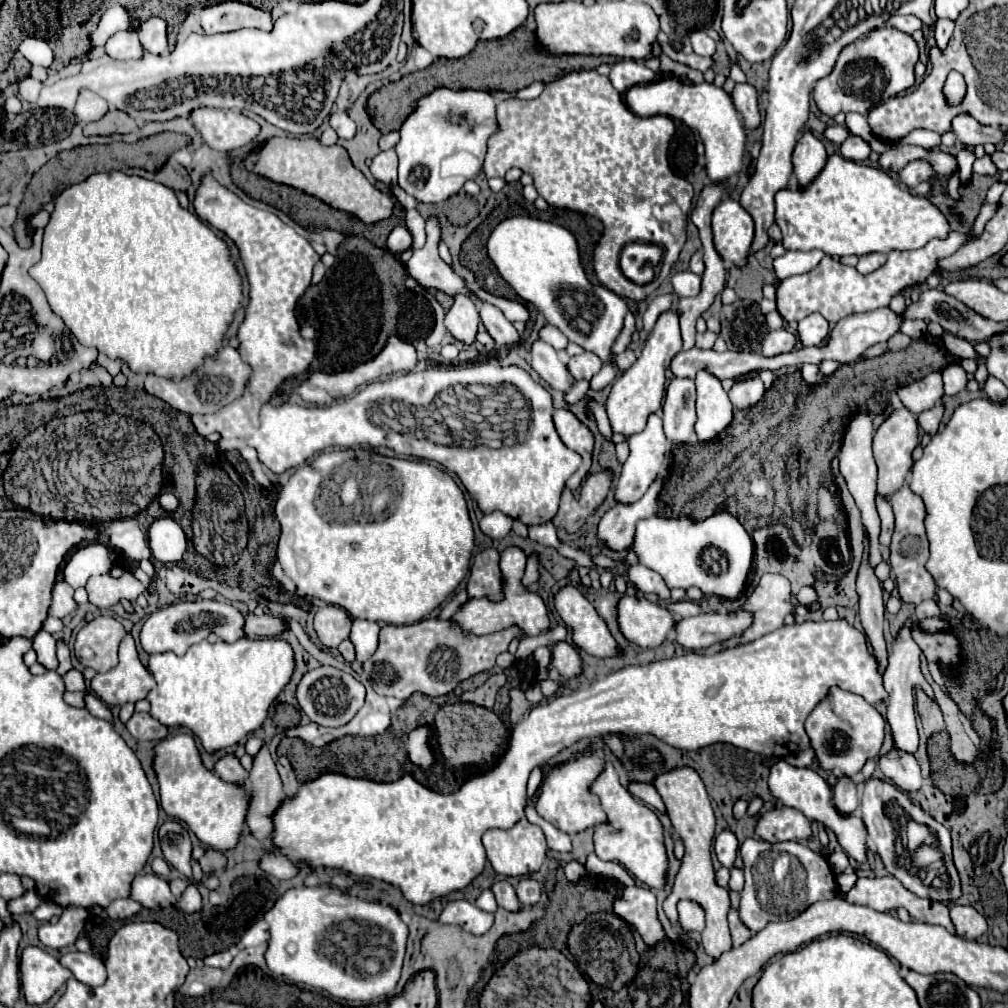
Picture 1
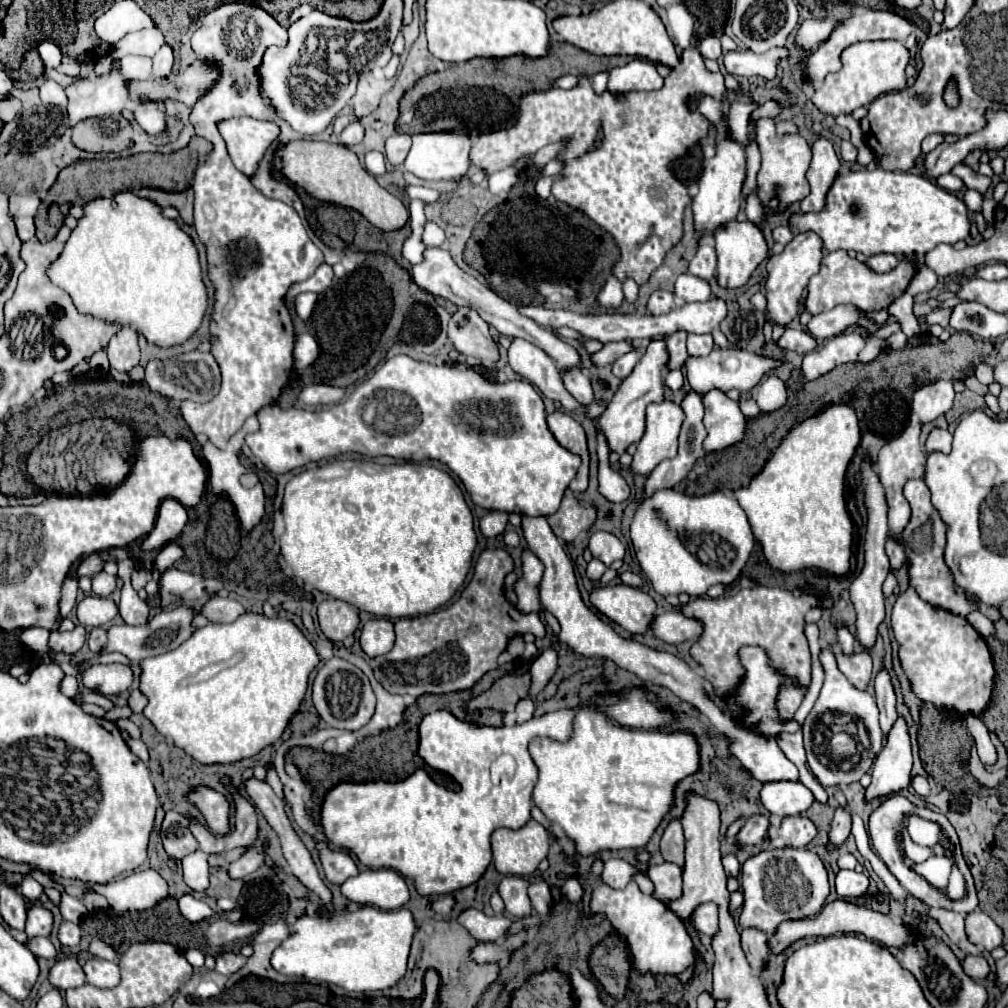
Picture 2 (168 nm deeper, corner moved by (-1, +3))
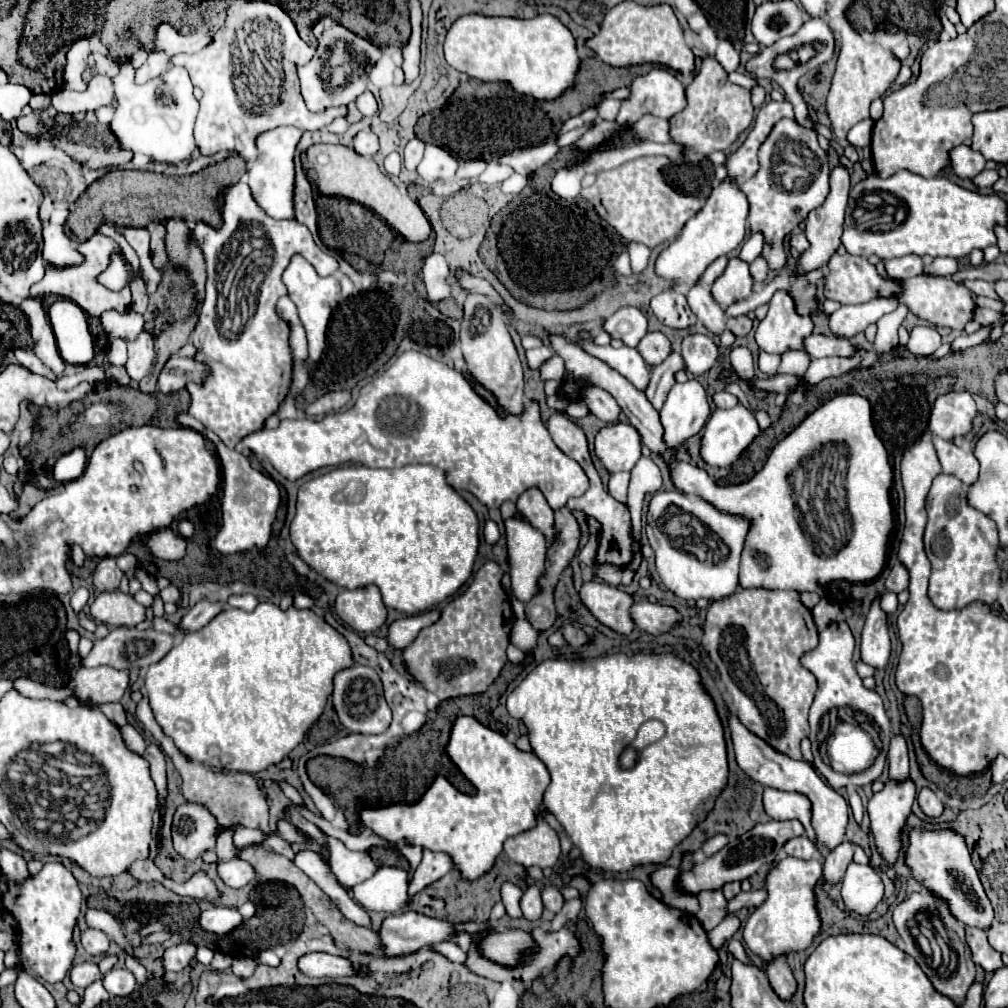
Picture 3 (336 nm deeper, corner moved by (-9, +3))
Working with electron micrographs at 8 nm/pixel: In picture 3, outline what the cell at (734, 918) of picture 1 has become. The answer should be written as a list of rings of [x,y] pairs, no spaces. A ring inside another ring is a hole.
[[[784,954],[774,956],[774,960],[770,960],[766,964],[766,974],[768,974],[768,980],[770,980],[774,992],[778,992],[778,996],[782,1000],[788,1000],[796,992],[796,980],[792,976],[792,970],[790,970]]]

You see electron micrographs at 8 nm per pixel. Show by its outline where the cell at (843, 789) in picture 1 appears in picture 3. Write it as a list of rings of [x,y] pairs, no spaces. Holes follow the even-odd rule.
[[[844,840],[834,850],[830,850],[824,862],[824,880],[826,882],[842,880],[846,866],[852,862],[852,854],[854,854],[854,844],[850,840]]]

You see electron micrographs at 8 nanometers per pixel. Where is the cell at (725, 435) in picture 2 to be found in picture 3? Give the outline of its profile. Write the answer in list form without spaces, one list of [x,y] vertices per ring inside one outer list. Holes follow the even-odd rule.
[[[736,404],[734,408],[716,408],[712,416],[708,418],[704,426],[704,436],[702,436],[702,458],[706,464],[719,468],[719,477],[712,477],[716,481],[723,480],[729,476],[734,460],[744,452],[744,448],[760,434],[758,422],[754,414],[742,406]]]

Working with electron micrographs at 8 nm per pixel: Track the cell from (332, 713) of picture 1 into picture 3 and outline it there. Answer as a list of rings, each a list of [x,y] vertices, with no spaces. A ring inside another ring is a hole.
[[[352,664],[350,668],[340,670],[334,676],[334,692],[332,692],[332,702],[334,702],[334,710],[340,718],[340,722],[350,730],[350,732],[358,732],[358,734],[382,734],[392,720],[390,708],[382,696],[382,682],[378,678],[378,674],[368,668],[368,666],[360,666],[360,664]]]

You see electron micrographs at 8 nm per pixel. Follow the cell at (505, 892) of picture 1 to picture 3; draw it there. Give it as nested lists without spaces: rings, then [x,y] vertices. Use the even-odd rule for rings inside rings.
[[[538,886],[524,888],[524,894],[520,898],[520,908],[526,920],[538,920],[542,914],[542,898]]]

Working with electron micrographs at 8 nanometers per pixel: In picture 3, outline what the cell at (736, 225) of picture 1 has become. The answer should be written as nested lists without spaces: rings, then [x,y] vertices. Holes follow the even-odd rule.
[[[736,256],[728,260],[724,274],[712,284],[712,296],[718,300],[718,304],[722,304],[722,308],[726,308],[742,298],[748,298],[752,284],[754,278],[750,274],[750,264]]]

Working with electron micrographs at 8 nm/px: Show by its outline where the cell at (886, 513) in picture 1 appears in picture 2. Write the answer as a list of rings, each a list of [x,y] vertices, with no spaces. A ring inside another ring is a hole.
[[[888,538],[888,542],[886,542],[886,554],[888,554],[888,558],[890,558],[892,570],[900,570],[900,568],[906,564],[904,548],[902,548],[896,540],[892,540],[892,538]]]

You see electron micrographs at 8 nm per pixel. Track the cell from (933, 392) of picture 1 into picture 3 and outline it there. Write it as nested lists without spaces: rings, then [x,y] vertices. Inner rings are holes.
[[[950,390],[934,400],[928,426],[934,436],[952,440],[954,436],[964,436],[970,430],[974,416],[976,402],[972,400],[970,392]]]

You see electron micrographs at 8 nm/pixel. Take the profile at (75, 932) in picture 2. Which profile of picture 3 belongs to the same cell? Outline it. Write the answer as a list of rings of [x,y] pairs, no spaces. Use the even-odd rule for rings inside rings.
[[[94,928],[84,930],[84,932],[80,934],[80,942],[82,942],[82,946],[86,948],[86,952],[92,954],[92,956],[104,954],[104,952],[108,950],[108,944],[110,944],[108,936],[106,936],[102,930],[94,930]]]

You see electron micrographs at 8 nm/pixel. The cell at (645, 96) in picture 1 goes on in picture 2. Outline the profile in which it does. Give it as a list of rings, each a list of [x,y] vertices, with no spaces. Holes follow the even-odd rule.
[[[704,96],[698,104],[698,110],[712,120],[712,124],[718,128],[718,146],[716,146],[716,156],[712,160],[706,162],[704,166],[704,174],[698,182],[700,190],[696,194],[696,198],[692,200],[692,212],[694,212],[694,232],[696,238],[714,238],[716,230],[734,222],[738,216],[738,208],[740,208],[740,194],[742,194],[742,184],[746,178],[746,152],[740,144],[736,144],[734,140],[728,138],[728,128],[724,122],[724,110],[722,104],[710,96]]]

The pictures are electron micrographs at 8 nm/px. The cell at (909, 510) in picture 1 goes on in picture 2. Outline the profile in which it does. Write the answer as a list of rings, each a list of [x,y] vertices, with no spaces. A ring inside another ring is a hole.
[[[922,478],[918,480],[910,480],[906,486],[904,486],[904,496],[906,500],[910,502],[912,506],[912,518],[902,534],[902,544],[904,544],[904,550],[910,558],[910,570],[908,570],[908,576],[910,576],[910,582],[912,586],[916,588],[918,596],[926,602],[930,602],[932,606],[938,606],[938,608],[944,608],[948,612],[954,612],[958,616],[968,616],[970,612],[978,610],[978,602],[976,600],[970,600],[966,596],[964,590],[960,590],[956,584],[954,584],[954,576],[944,560],[944,548],[946,548],[946,524],[944,520],[938,516],[938,510],[932,506],[930,502],[930,490],[926,488],[926,482]]]

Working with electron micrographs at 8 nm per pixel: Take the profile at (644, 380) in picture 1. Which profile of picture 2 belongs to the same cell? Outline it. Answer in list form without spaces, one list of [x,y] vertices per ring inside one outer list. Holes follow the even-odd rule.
[[[652,340],[646,354],[636,364],[634,372],[622,382],[618,392],[614,394],[610,406],[604,410],[604,414],[598,418],[596,430],[604,436],[608,450],[616,454],[624,454],[630,444],[636,444],[646,426],[646,406],[652,402],[660,402],[664,398],[664,374],[666,374],[666,342],[664,340]]]

